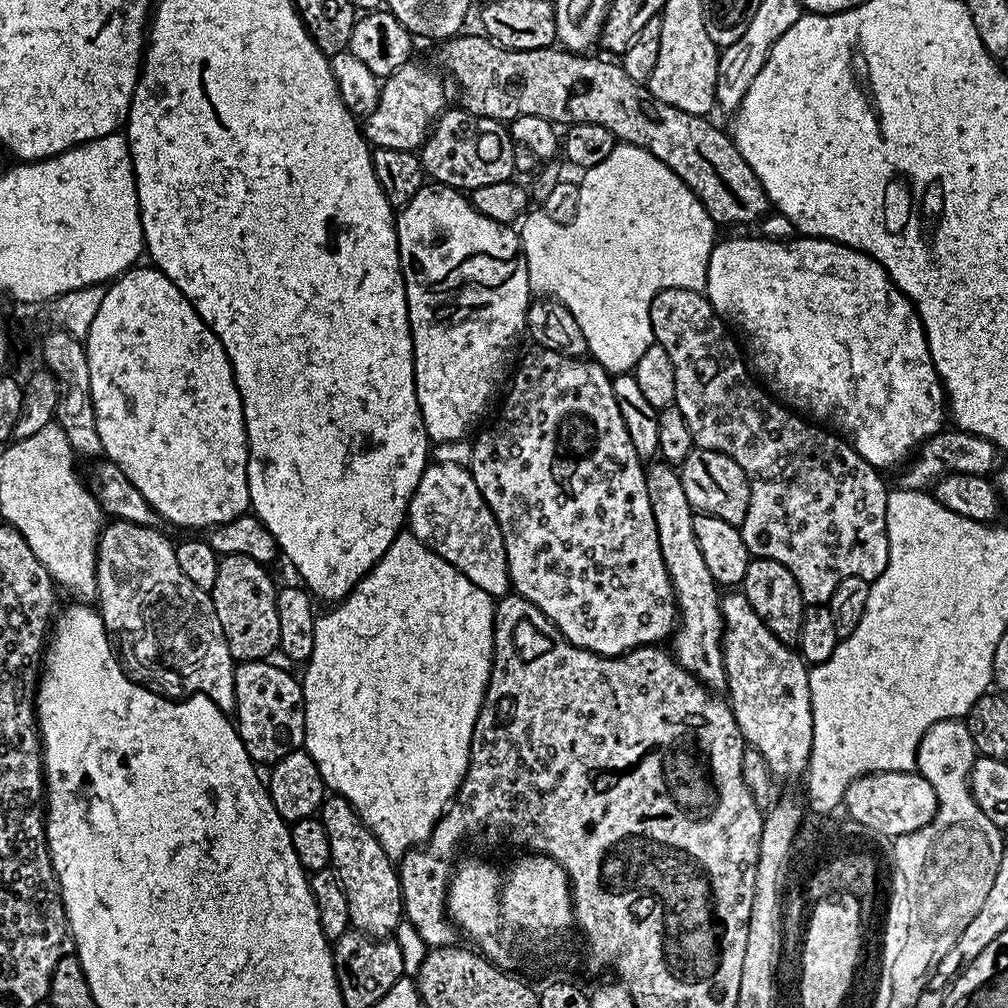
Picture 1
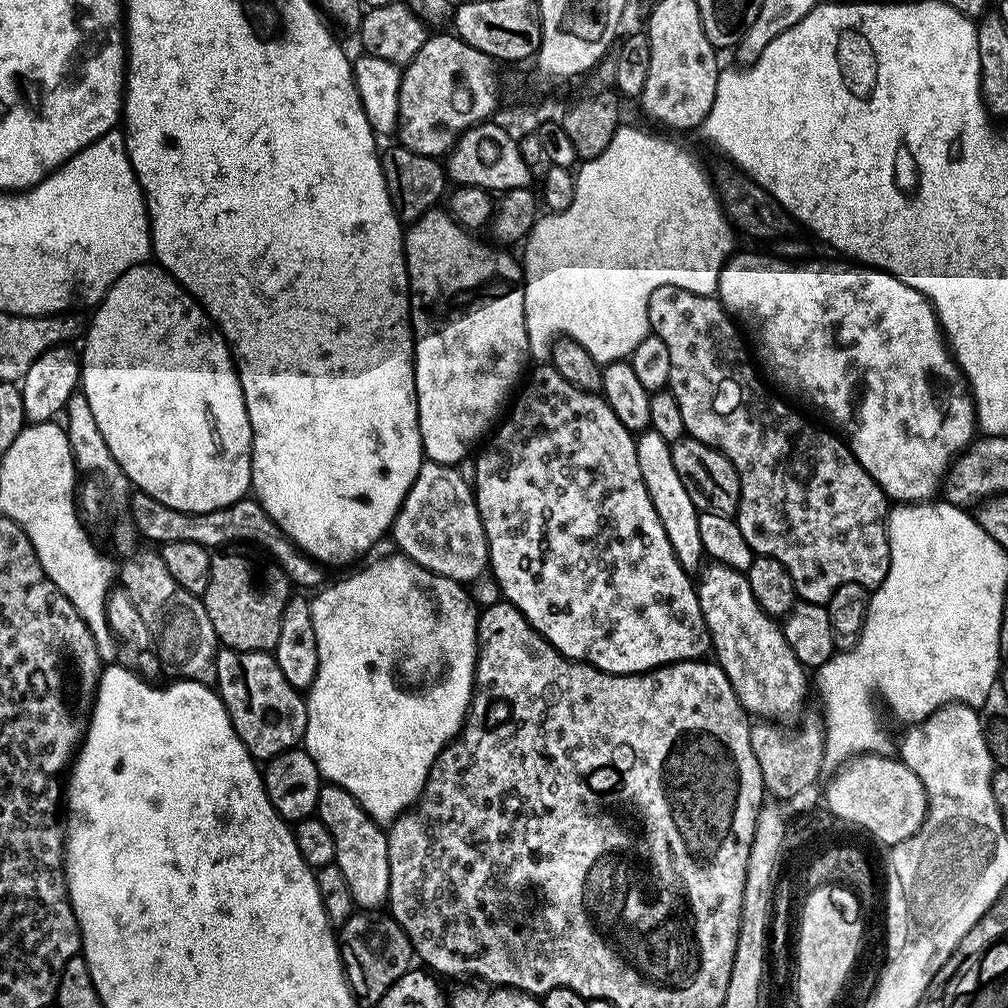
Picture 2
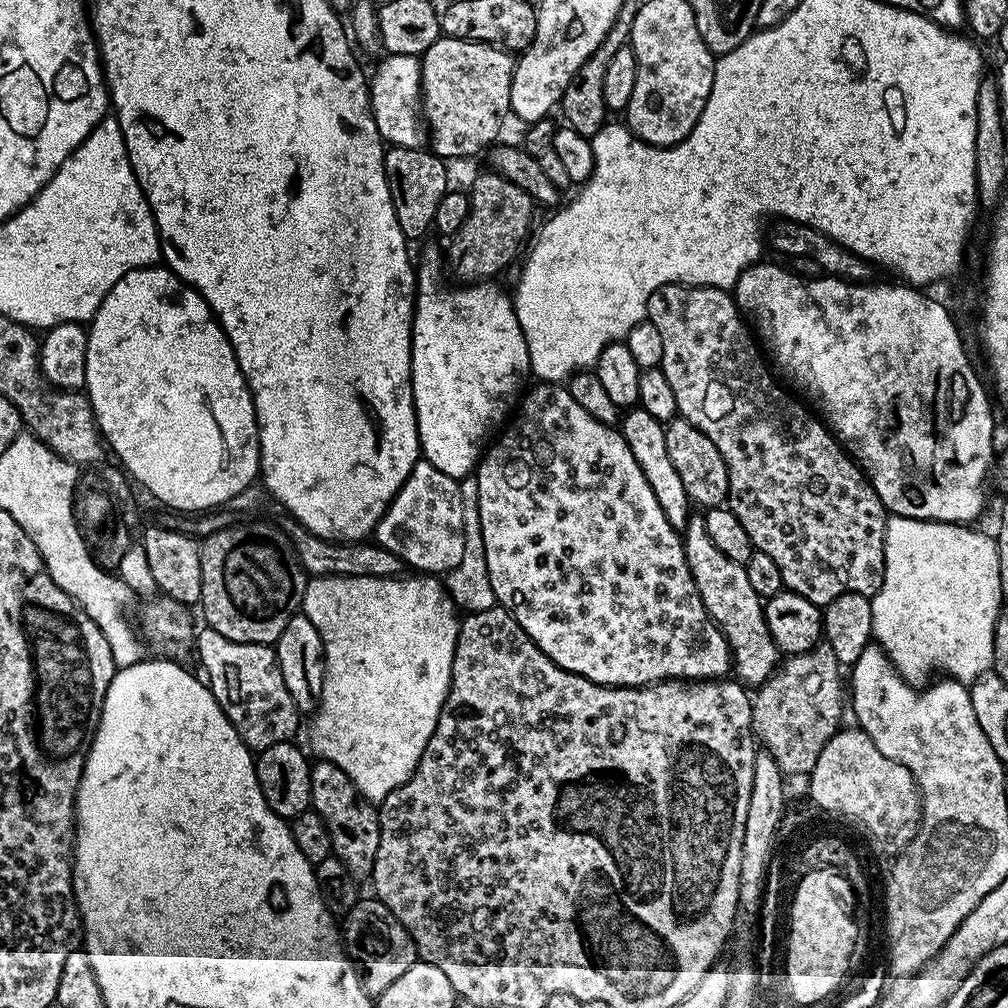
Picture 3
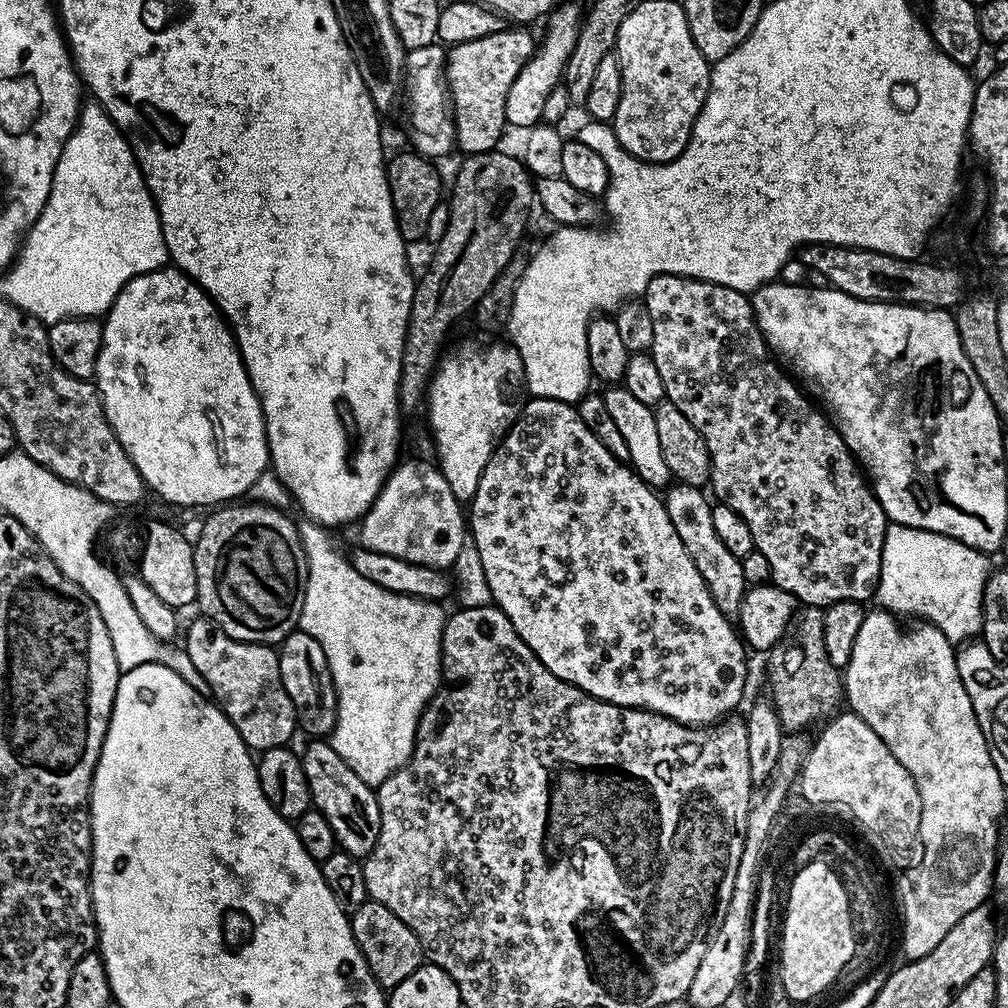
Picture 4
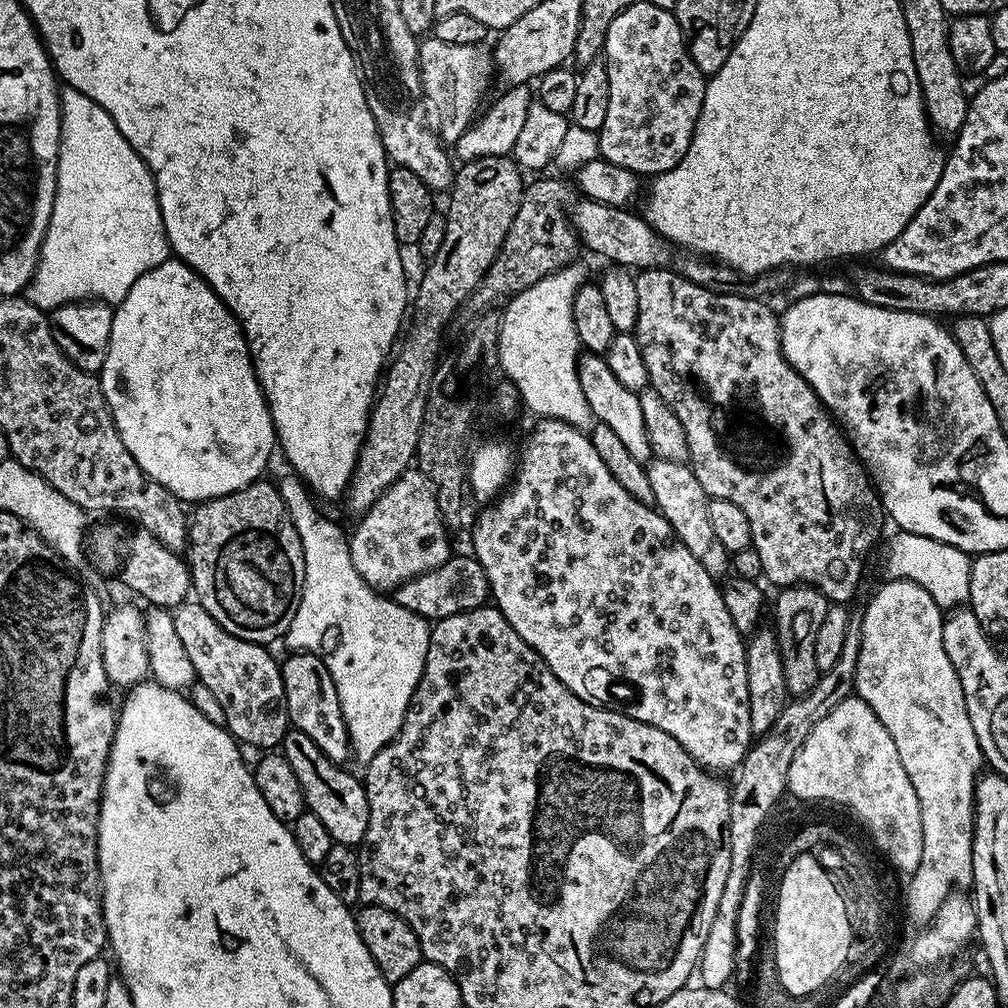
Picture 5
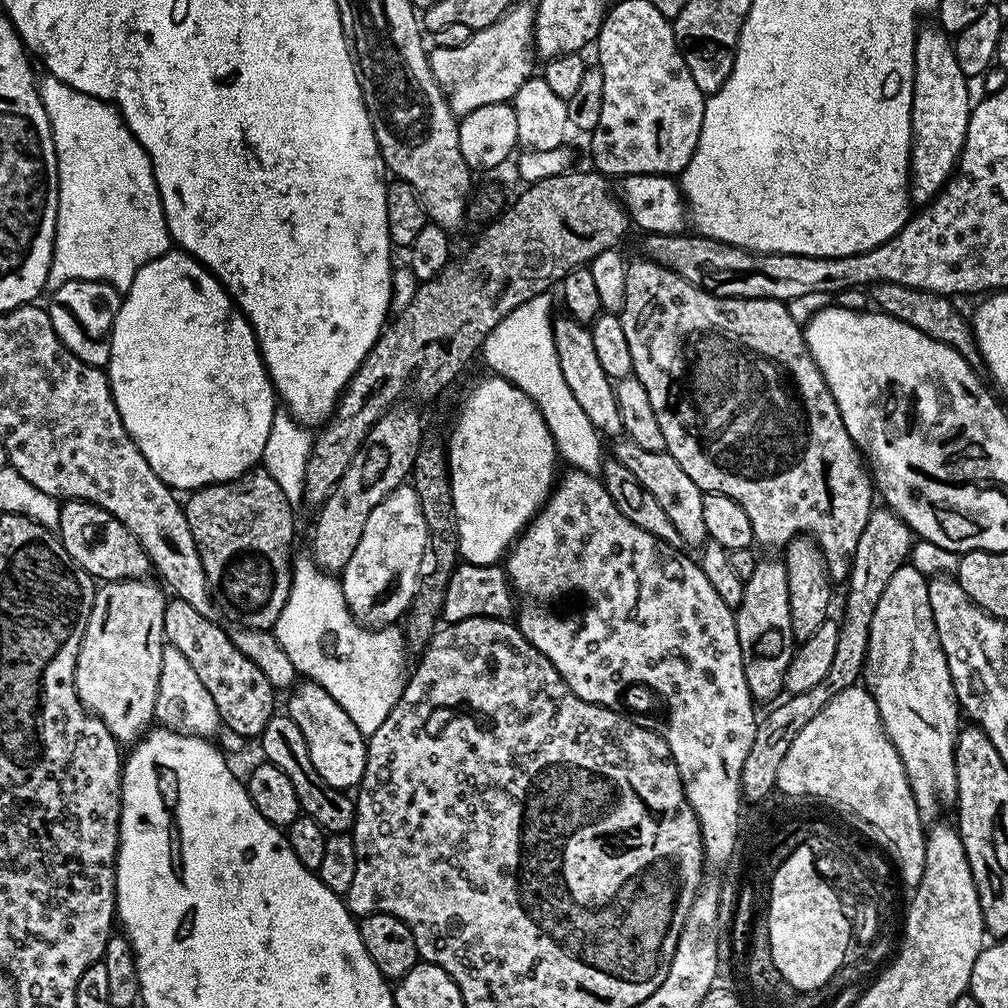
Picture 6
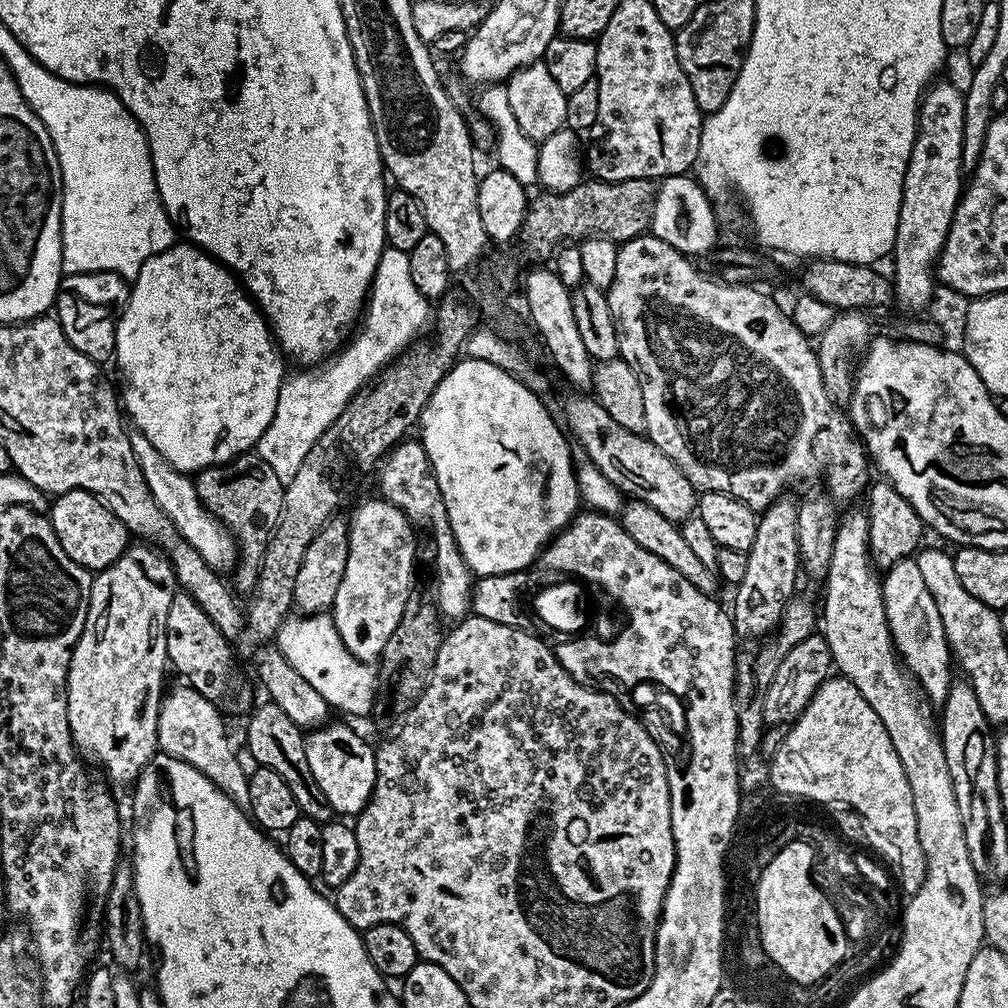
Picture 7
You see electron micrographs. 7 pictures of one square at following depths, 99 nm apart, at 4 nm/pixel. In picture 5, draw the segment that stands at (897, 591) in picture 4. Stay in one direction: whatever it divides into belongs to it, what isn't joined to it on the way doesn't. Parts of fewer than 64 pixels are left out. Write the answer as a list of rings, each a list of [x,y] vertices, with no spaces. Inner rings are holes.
[[[897,531],[895,535],[888,544],[887,575],[891,579],[909,580],[922,586],[922,590],[926,590],[926,594],[930,594],[930,598],[944,610],[955,609],[967,601],[972,569],[969,553],[913,532]]]

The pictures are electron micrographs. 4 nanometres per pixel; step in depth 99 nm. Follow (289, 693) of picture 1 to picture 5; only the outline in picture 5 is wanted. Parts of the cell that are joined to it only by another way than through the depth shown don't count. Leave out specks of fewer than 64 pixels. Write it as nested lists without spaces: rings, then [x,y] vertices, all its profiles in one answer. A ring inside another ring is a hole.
[[[185,602],[172,612],[174,630],[178,630],[178,638],[182,638],[182,647],[196,671],[196,679],[210,690],[216,699],[216,707],[222,717],[222,723],[241,745],[249,744],[252,748],[272,750],[283,745],[284,736],[290,730],[288,707],[286,706],[286,690],[282,682],[280,664],[271,656],[269,649],[262,644],[246,642],[218,626],[214,618],[210,618],[203,606],[198,602]]]

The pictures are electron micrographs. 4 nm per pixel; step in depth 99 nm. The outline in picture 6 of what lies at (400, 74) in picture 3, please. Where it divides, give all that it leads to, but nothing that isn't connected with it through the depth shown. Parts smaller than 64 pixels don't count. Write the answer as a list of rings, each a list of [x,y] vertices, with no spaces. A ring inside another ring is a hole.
[[[516,2],[504,15],[499,16],[493,24],[473,31],[471,38],[462,46],[454,46],[453,48],[433,47],[428,52],[430,70],[434,74],[438,86],[444,91],[444,97],[448,99],[450,110],[457,118],[466,116],[471,111],[478,110],[478,106],[503,104],[515,97],[516,91],[533,75],[534,41],[532,31],[535,25],[535,7],[531,3],[528,5]]]

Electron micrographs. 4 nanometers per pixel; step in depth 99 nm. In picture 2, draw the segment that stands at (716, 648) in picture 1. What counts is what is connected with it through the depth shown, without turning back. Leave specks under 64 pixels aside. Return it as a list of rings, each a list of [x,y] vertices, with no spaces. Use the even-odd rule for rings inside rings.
[[[651,430],[639,433],[635,441],[638,470],[642,470],[642,482],[646,482],[650,502],[666,530],[666,538],[670,538],[670,546],[680,565],[690,574],[699,573],[706,560],[702,537],[698,534],[700,512],[694,506],[690,494],[686,494],[686,486],[682,486],[682,478],[678,478],[678,470],[674,470],[672,444],[666,438],[662,438],[662,434]]]

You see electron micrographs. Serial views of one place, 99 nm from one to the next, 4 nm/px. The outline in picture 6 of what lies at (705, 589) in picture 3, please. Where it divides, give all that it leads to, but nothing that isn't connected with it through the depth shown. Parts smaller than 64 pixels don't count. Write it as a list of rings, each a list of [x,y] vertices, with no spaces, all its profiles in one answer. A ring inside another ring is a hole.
[[[627,438],[617,439],[615,444],[615,460],[622,462],[622,466],[626,466],[626,470],[630,470],[630,474],[634,474],[634,478],[638,478],[638,482],[642,482],[642,486],[650,490],[650,494],[654,494],[658,506],[666,510],[666,518],[674,522],[674,530],[678,530],[681,541],[685,545],[687,543],[703,545],[708,540],[706,518],[702,514],[704,493],[698,486],[694,486],[690,474],[686,474],[686,470],[682,470],[682,466],[678,466],[678,462],[674,462],[674,458],[666,450],[663,452],[642,450],[642,446]]]

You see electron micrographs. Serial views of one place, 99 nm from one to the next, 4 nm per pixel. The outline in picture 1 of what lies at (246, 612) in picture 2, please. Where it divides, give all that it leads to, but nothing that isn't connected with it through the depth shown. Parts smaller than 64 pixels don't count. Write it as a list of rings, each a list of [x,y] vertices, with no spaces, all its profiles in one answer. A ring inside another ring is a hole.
[[[220,556],[218,578],[214,578],[211,593],[214,611],[218,614],[218,622],[222,622],[222,634],[226,638],[226,646],[230,650],[233,661],[262,660],[271,657],[271,652],[275,653],[279,649],[278,606],[276,605],[278,584],[272,581],[268,571],[265,565],[249,556]]]

